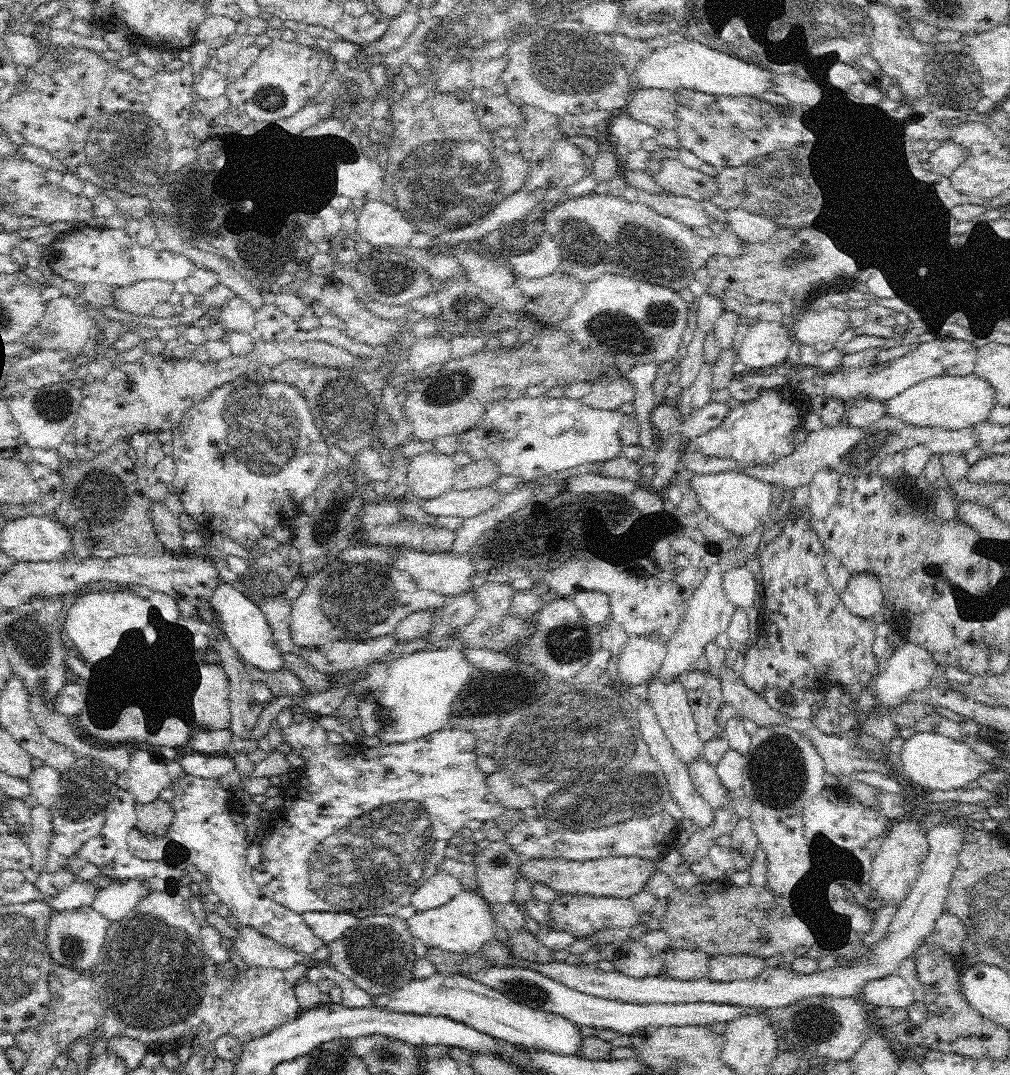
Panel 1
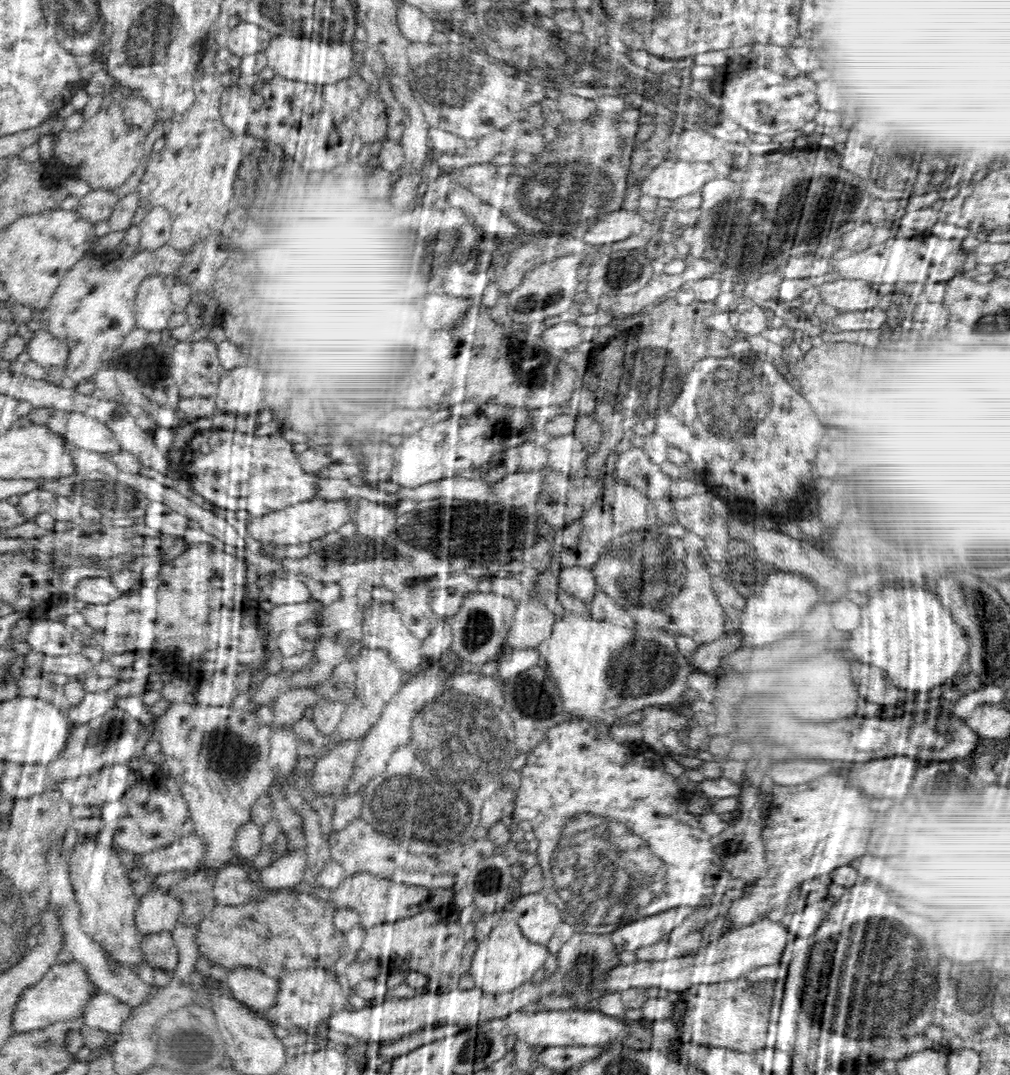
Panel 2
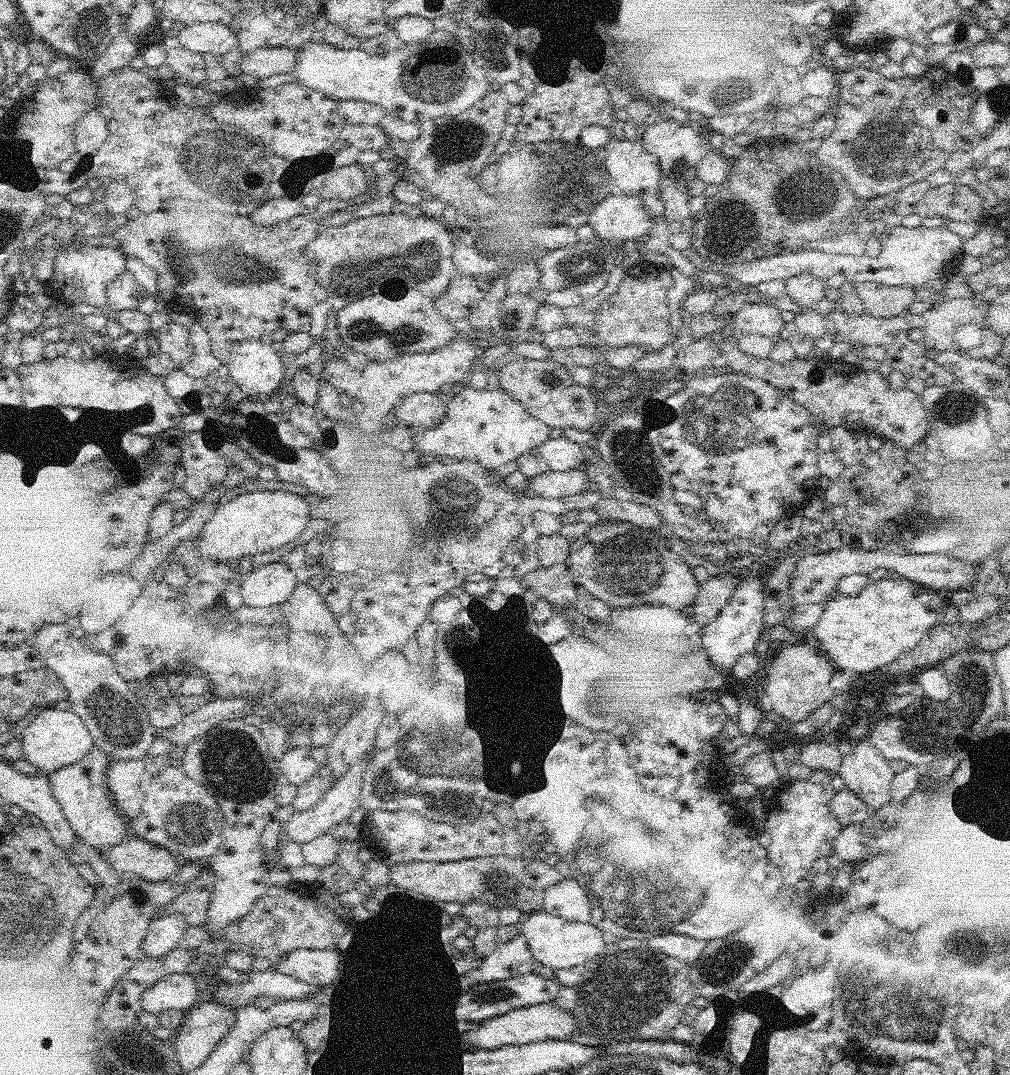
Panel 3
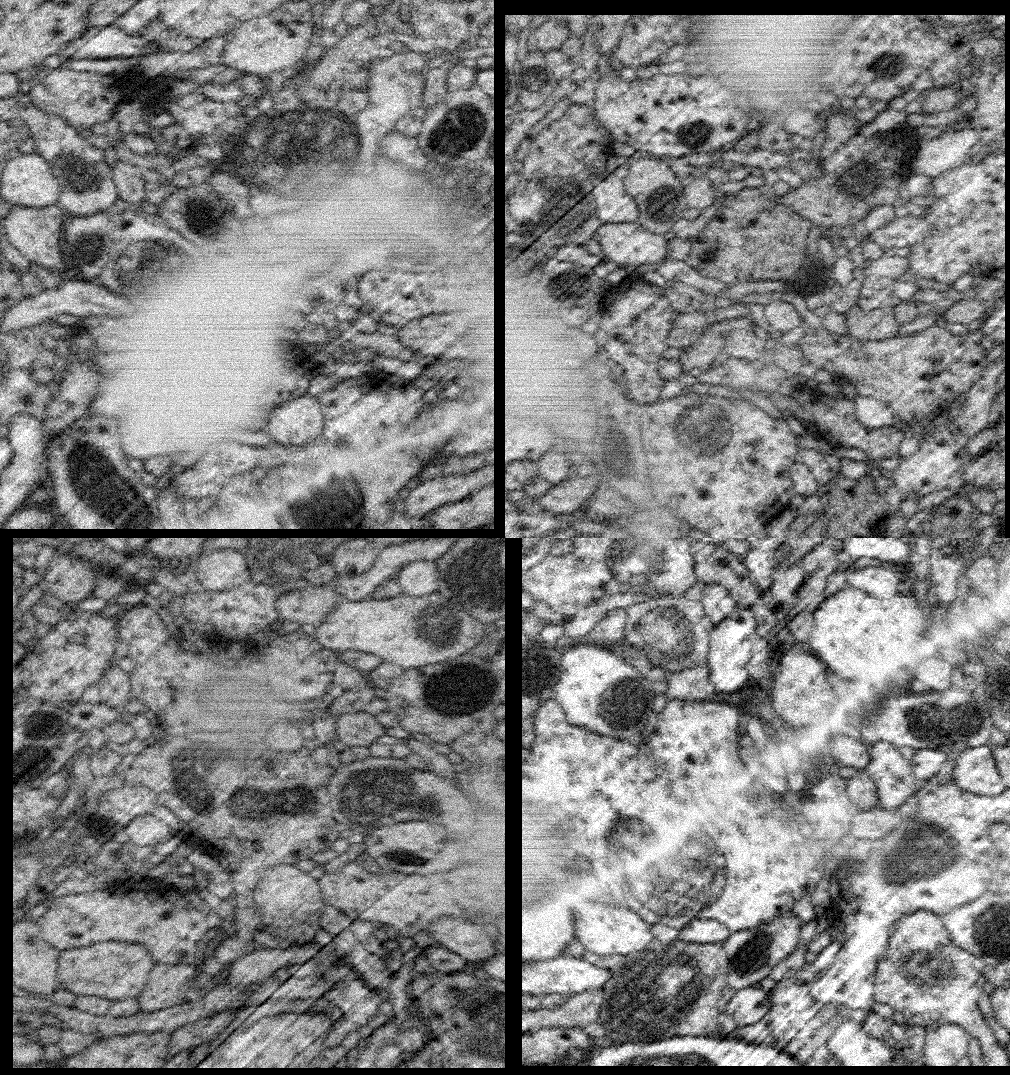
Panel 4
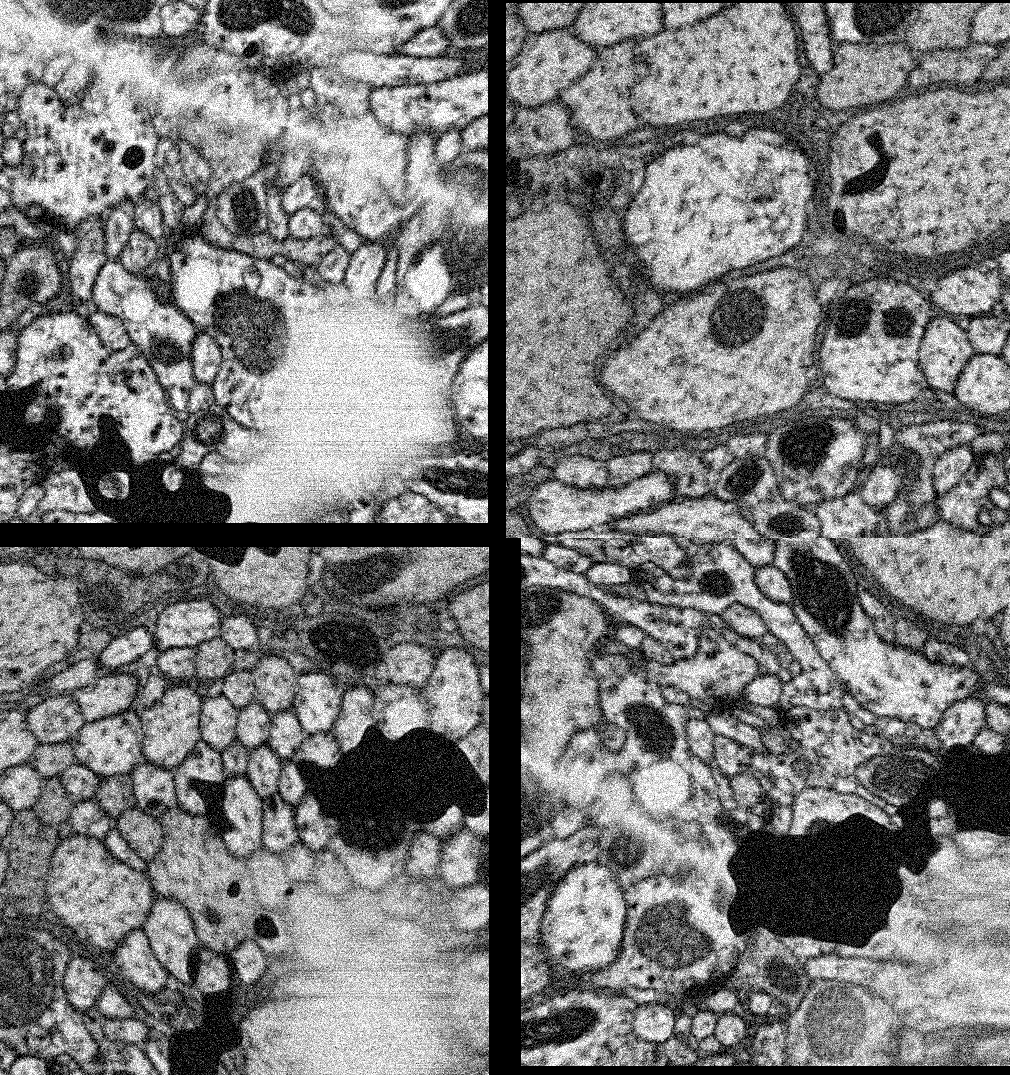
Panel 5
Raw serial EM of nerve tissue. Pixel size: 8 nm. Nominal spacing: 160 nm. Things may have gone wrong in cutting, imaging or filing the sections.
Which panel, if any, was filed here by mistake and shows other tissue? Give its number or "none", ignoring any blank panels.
5

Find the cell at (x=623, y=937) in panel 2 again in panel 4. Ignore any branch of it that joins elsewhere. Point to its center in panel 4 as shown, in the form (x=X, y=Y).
(x=703, y=929)

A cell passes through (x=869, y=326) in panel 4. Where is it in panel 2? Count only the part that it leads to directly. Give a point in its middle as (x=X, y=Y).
(x=847, y=296)

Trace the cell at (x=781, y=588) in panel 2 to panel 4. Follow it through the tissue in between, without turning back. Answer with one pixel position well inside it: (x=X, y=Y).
(x=730, y=647)

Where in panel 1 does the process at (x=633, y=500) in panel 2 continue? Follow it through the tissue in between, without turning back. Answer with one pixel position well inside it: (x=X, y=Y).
(x=450, y=573)

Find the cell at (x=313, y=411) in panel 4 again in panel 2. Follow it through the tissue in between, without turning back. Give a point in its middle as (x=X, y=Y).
(x=256, y=990)

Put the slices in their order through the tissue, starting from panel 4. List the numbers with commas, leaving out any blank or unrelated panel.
4, 3, 1, 2

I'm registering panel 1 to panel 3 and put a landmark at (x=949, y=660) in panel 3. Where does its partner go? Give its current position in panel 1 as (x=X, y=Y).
(x=60, y=674)

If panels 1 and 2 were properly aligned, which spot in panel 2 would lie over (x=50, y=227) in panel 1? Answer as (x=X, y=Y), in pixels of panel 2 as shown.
(x=970, y=232)

